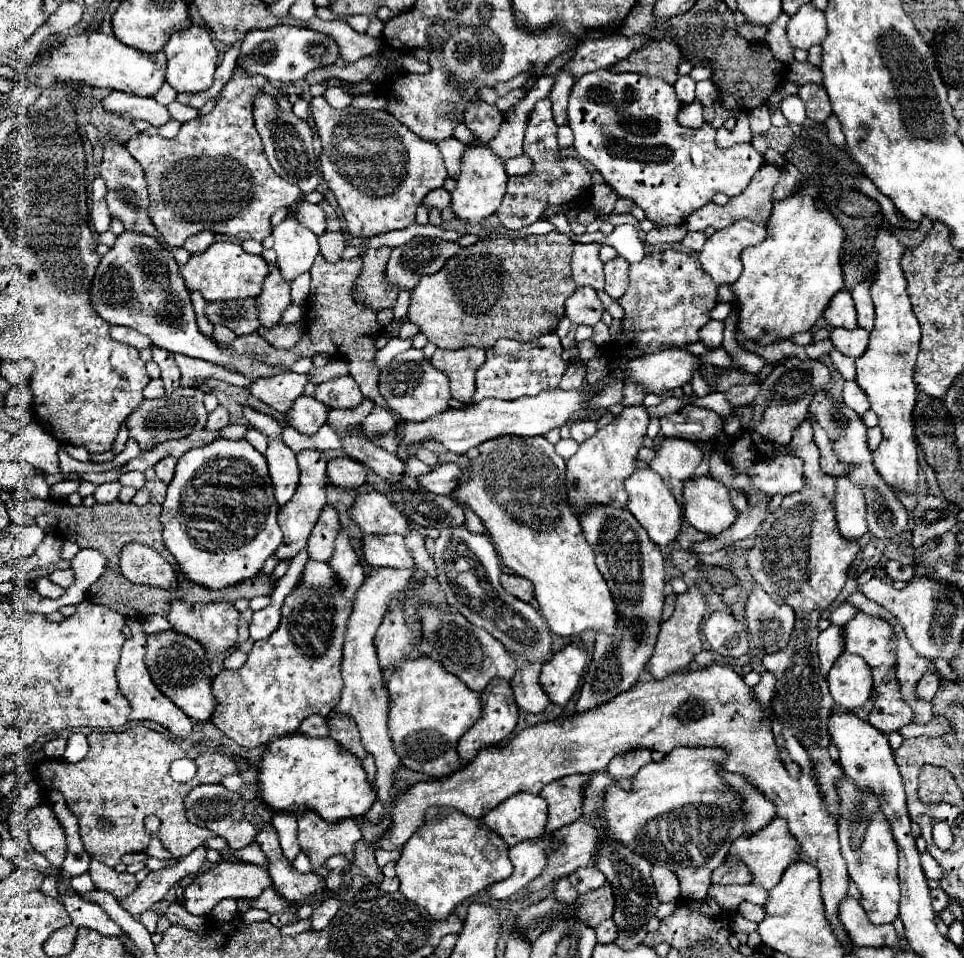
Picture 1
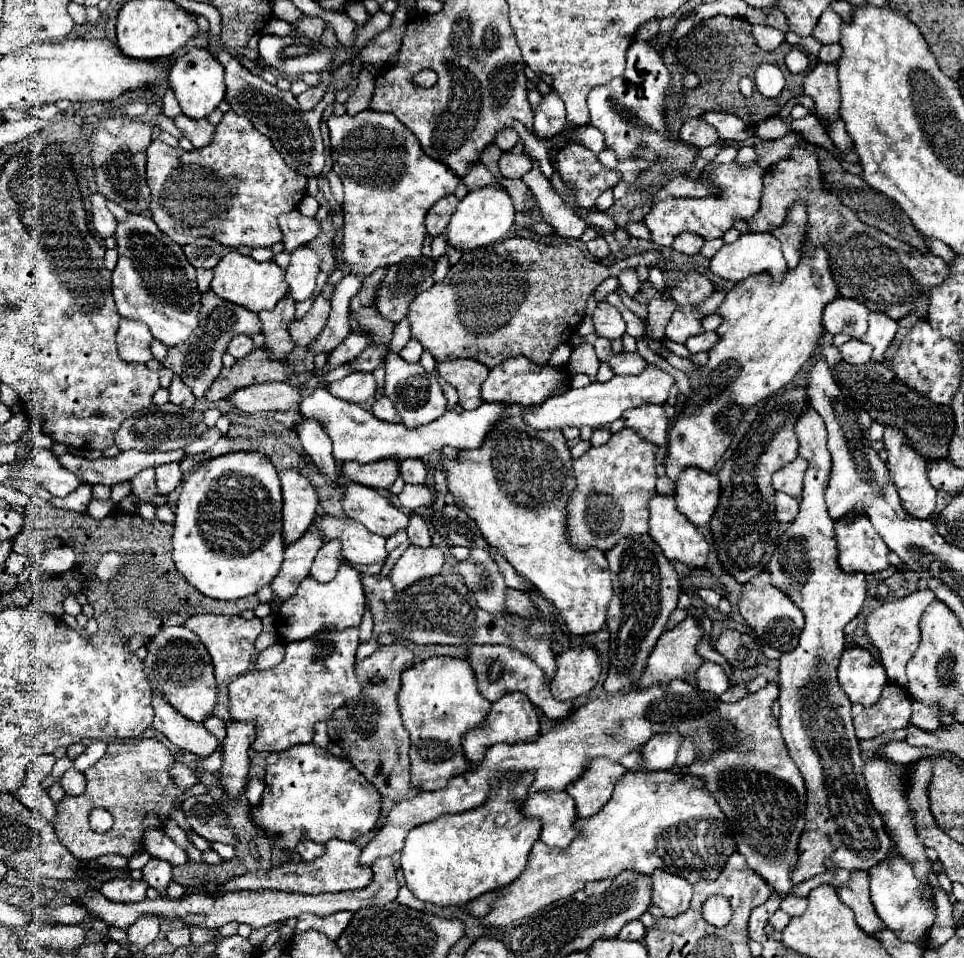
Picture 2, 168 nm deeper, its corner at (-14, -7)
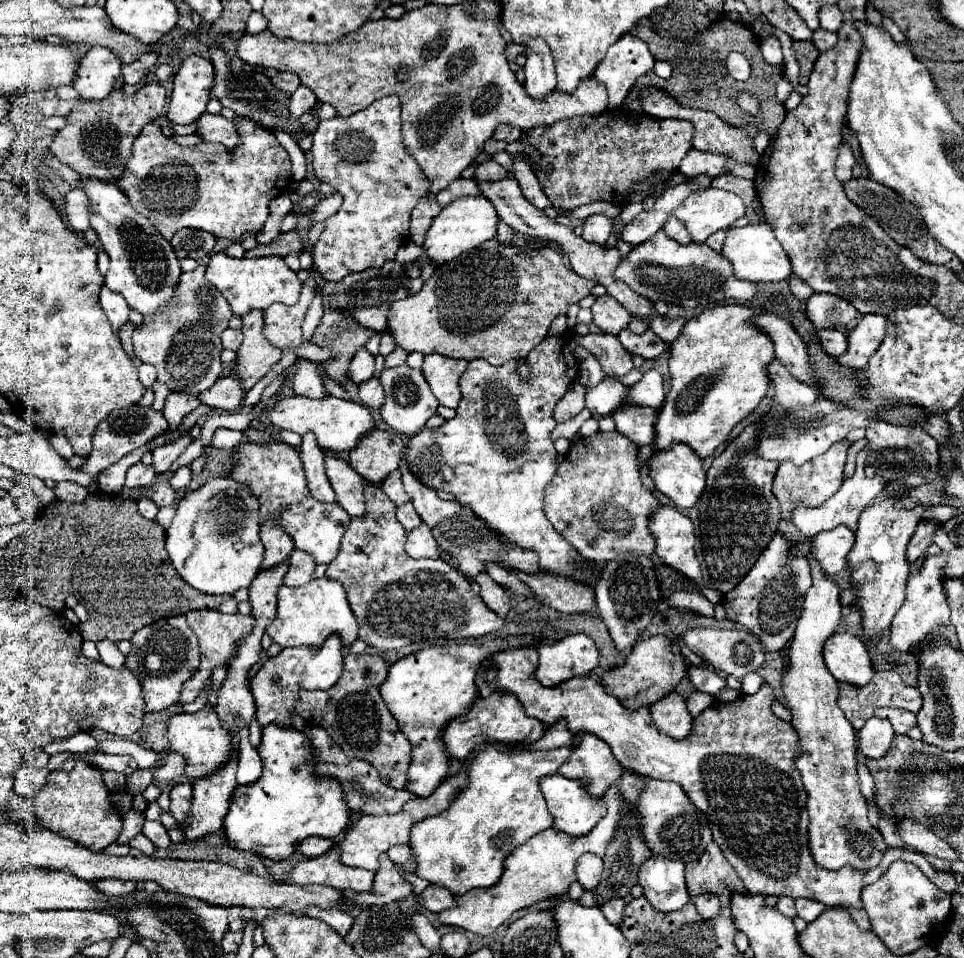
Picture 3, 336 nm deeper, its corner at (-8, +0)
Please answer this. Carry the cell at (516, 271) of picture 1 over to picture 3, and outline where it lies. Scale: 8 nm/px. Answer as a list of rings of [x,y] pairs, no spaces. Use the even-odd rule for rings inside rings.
[[[489,239],[481,247],[437,267],[419,293],[393,303],[393,307],[389,307],[387,329],[393,335],[395,345],[409,353],[439,353],[453,359],[485,359],[491,365],[503,365],[511,359],[525,359],[529,351],[547,337],[555,315],[567,313],[567,309],[587,297],[593,287],[595,281],[575,275],[575,271],[563,263],[563,255],[553,247],[521,249]]]

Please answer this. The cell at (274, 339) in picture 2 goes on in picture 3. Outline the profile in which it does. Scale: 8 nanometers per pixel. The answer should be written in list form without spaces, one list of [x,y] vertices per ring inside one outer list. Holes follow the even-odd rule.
[[[251,311],[249,315],[241,317],[243,321],[243,345],[237,349],[237,371],[233,371],[233,377],[245,381],[245,391],[249,391],[279,359],[281,353],[277,347],[273,347],[261,333],[263,327],[263,311]]]

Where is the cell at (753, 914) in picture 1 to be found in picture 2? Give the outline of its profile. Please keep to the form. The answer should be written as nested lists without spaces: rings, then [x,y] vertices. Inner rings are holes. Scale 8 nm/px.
[[[777,910],[777,912],[769,918],[769,924],[771,924],[775,930],[783,930],[783,928],[789,924],[789,920],[791,920],[789,914],[785,914],[783,910]]]

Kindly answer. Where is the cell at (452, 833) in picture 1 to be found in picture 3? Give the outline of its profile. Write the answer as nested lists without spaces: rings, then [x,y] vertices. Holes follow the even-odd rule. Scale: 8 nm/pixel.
[[[487,745],[477,751],[467,767],[467,787],[453,797],[445,811],[419,821],[411,829],[411,849],[417,857],[415,873],[429,883],[447,887],[453,895],[497,883],[507,853],[553,827],[539,781],[557,773],[569,755],[569,747],[553,751],[529,751],[525,747],[497,751],[493,745]]]

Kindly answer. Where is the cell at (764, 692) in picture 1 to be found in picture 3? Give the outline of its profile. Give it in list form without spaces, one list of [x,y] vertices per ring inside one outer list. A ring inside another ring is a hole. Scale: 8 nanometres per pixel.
[[[535,647],[499,651],[487,657],[481,663],[475,679],[481,697],[489,697],[495,691],[495,687],[497,691],[509,691],[525,707],[525,713],[539,719],[541,723],[553,725],[565,719],[569,731],[585,731],[603,739],[625,769],[633,769],[635,773],[641,773],[651,779],[679,783],[689,795],[691,803],[707,815],[713,831],[713,841],[717,841],[725,859],[733,865],[739,879],[745,883],[747,893],[761,893],[765,897],[787,895],[793,899],[805,897],[817,899],[819,903],[825,903],[829,907],[841,905],[861,909],[861,879],[865,871],[853,871],[851,867],[829,871],[823,867],[815,867],[813,863],[807,833],[807,795],[801,775],[793,763],[793,759],[801,755],[801,747],[797,747],[797,733],[793,731],[793,725],[773,715],[773,691],[769,685],[763,685],[755,695],[739,695],[733,703],[713,703],[709,709],[695,717],[695,731],[687,739],[677,741],[655,727],[649,707],[627,711],[613,695],[605,693],[601,683],[593,677],[577,677],[567,679],[557,687],[543,687],[535,679],[537,657],[539,655]]]

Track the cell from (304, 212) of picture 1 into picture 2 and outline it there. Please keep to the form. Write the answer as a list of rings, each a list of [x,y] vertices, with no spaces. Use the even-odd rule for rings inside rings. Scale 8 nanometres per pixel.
[[[293,210],[289,214],[279,216],[279,228],[283,232],[283,244],[285,244],[287,252],[291,252],[295,246],[317,238],[321,224],[317,218],[307,218],[301,212]]]

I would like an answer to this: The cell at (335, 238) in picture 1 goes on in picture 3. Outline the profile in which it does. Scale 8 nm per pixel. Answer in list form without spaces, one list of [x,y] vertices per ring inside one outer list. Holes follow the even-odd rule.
[[[297,231],[283,233],[273,243],[269,243],[269,245],[257,245],[255,249],[245,251],[243,257],[267,257],[267,255],[285,257],[291,251],[303,251],[303,243],[301,243],[301,237],[299,237]]]

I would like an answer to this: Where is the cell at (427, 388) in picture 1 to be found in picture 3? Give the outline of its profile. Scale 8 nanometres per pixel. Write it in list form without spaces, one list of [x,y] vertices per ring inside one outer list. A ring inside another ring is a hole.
[[[401,365],[395,369],[383,369],[381,383],[385,387],[385,403],[379,411],[381,411],[383,421],[393,431],[405,433],[405,435],[419,433],[425,427],[425,423],[437,413],[439,403],[437,403],[435,395],[429,391],[429,385],[419,369],[409,369],[407,365]]]

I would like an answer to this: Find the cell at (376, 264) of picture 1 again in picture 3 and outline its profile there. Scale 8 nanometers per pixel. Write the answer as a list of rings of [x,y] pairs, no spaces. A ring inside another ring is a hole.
[[[327,309],[323,313],[323,319],[319,323],[319,327],[315,329],[311,343],[329,349],[335,357],[329,361],[323,361],[323,371],[327,373],[327,377],[339,385],[349,383],[347,379],[347,365],[351,363],[353,355],[357,349],[365,347],[365,343],[373,337],[375,331],[365,329],[361,325],[357,325],[353,319],[345,319],[345,313],[335,311],[335,309]]]

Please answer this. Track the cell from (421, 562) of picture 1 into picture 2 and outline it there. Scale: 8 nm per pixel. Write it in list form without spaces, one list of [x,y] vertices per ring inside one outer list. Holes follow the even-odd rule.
[[[411,514],[411,522],[407,526],[407,534],[409,534],[409,540],[411,540],[413,546],[419,546],[419,548],[431,546],[429,526],[427,526],[427,522],[419,514]]]

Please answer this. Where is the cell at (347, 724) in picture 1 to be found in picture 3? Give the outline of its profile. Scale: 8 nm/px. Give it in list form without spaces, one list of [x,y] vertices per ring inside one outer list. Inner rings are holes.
[[[347,655],[341,679],[329,691],[301,691],[297,699],[297,715],[307,723],[323,727],[333,741],[349,755],[349,759],[363,759],[371,763],[381,779],[395,789],[407,783],[407,769],[411,763],[411,743],[401,733],[395,717],[385,707],[379,685],[387,677],[387,663],[373,655]]]

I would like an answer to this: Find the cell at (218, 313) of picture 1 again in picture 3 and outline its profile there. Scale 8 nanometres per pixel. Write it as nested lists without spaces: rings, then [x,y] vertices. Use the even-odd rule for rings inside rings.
[[[201,263],[195,271],[183,273],[175,287],[177,299],[167,303],[161,315],[143,317],[143,323],[133,333],[135,355],[157,369],[157,381],[165,383],[169,391],[199,395],[209,389],[223,371],[219,359],[223,349],[221,333],[227,329],[233,311],[221,291],[205,279],[205,269],[207,265]]]

